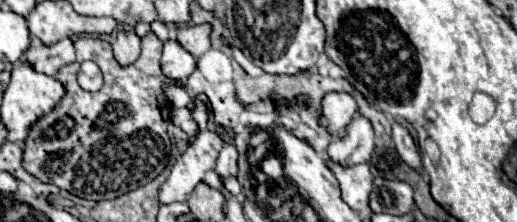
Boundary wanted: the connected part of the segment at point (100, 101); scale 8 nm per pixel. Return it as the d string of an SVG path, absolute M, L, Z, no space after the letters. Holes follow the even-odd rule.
M151 32L143 38L141 46L143 46L141 56L131 66L121 68L117 60L113 58L109 42L97 40L97 38L85 38L85 36L75 40L77 60L73 64L63 66L55 76L63 84L65 96L61 98L61 102L57 104L53 112L49 112L47 116L43 116L41 120L33 124L25 140L23 168L29 174L39 178L41 182L55 184L85 200L111 200L111 198L117 198L129 190L135 190L147 184L149 180L153 180L155 176L163 172L171 156L171 138L167 134L167 126L171 124L171 108L169 108L167 96L161 90L161 84L171 82L171 80L165 78L159 68L163 42ZM83 60L99 62L99 68L103 72L105 84L95 94L81 90L77 84L75 76Z

